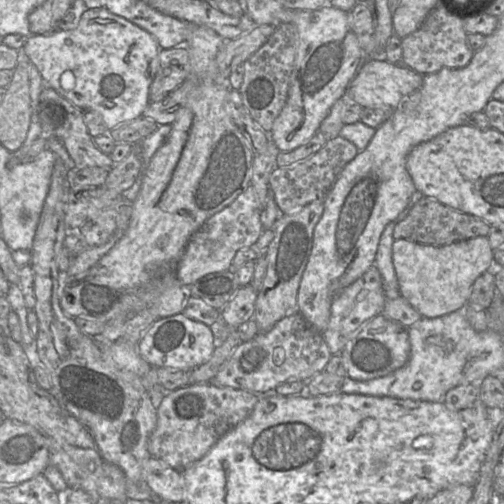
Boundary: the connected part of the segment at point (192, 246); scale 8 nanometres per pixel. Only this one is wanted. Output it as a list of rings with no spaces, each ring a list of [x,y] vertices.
[[[250,184],[231,204],[211,216],[192,234],[177,266],[177,279],[181,285],[190,286],[200,278],[232,269],[236,252],[254,245],[264,228],[255,190]]]

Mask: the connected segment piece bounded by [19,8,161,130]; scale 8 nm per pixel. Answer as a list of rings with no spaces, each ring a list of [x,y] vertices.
[[[88,8],[83,12],[76,28],[29,35],[19,51],[37,67],[47,86],[55,89],[82,111],[98,112],[108,130],[111,130],[123,122],[141,117],[150,103],[149,87],[158,68],[160,50],[156,39],[133,22],[105,8]]]

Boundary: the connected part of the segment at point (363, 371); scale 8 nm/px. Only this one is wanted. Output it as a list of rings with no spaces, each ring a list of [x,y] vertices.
[[[382,313],[368,320],[339,353],[346,374],[353,380],[366,381],[386,376],[406,364],[410,354],[408,327]]]

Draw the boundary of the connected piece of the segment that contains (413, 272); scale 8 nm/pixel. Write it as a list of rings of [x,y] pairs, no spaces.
[[[478,236],[444,246],[425,245],[405,239],[394,239],[392,260],[400,295],[422,317],[435,318],[464,310],[471,287],[478,276],[493,270],[494,250],[487,236]]]

